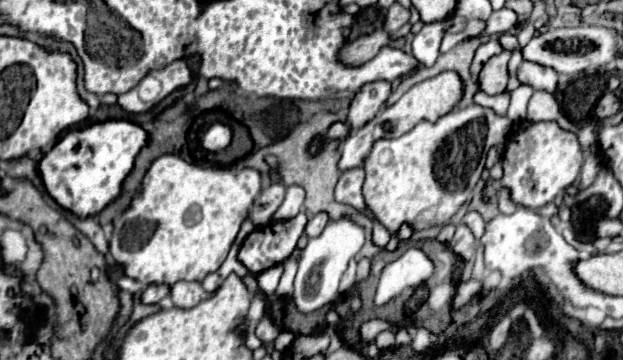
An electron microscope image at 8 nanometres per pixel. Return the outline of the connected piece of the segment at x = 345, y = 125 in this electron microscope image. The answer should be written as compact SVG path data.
M372 82L362 86L346 114L346 122L336 122L328 128L328 140L344 140L350 132L372 120L390 96L390 82Z

